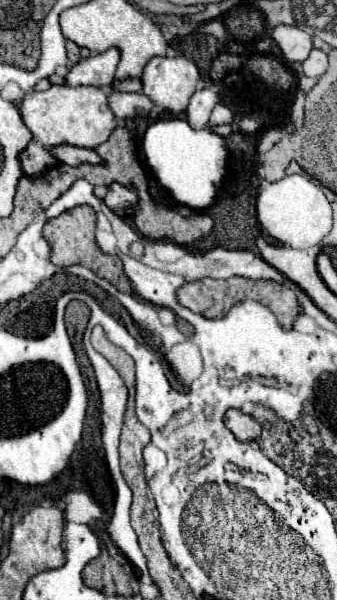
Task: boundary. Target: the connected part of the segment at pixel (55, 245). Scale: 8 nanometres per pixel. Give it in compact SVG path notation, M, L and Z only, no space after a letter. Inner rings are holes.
M82 205L82 207L74 207L70 211L64 211L62 215L48 219L44 225L44 239L50 245L50 261L54 265L66 267L66 265L84 265L88 269L92 269L96 275L108 279L118 291L124 293L132 293L130 281L128 277L122 273L122 261L118 257L112 257L104 251L100 251L100 247L94 241L94 225L96 225L96 213L92 207ZM118 265L120 265L120 273L118 273Z

